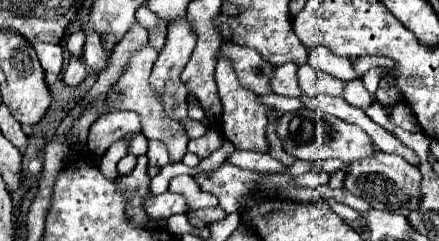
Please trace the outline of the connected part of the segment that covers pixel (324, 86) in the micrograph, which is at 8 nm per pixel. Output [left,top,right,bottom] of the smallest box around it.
[299,64,345,96]

